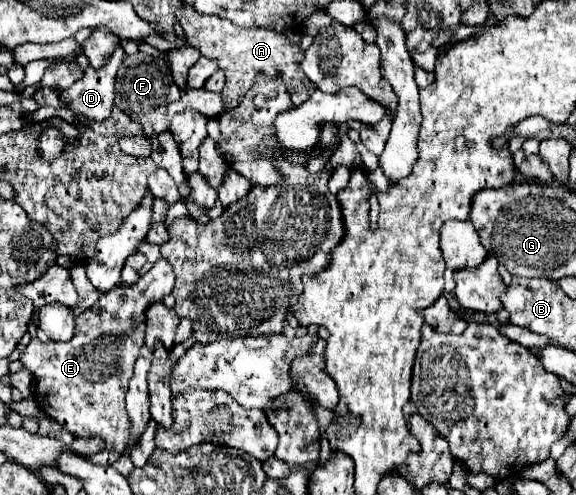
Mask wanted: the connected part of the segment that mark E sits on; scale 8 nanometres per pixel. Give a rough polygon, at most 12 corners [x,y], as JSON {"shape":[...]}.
{"shape":[[159,259],[21,353],[37,405],[121,453],[145,311],[175,285]]}

